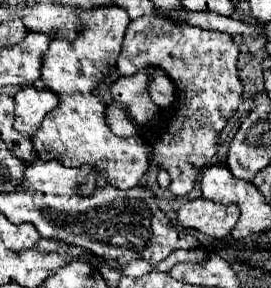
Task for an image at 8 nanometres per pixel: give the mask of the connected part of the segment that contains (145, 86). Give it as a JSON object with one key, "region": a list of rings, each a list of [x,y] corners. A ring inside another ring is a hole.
{"region":[[[143,68],[131,76],[121,76],[111,86],[115,102],[125,104],[131,112],[131,118],[139,126],[145,126],[159,112],[159,106],[155,106],[155,102],[149,96],[149,80],[151,80],[151,70]]]}

